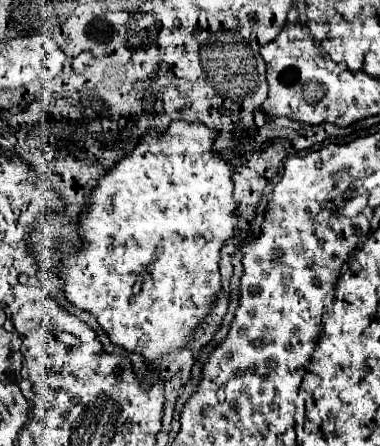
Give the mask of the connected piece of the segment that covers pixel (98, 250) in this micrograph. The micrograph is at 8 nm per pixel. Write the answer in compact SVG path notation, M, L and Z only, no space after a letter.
M174 122L170 124L170 128L162 134L158 132L150 132L146 134L140 144L134 148L134 152L124 158L120 164L114 166L114 170L110 170L100 182L98 188L94 190L94 200L90 200L90 208L82 218L82 238L86 242L86 248L76 254L76 256L62 256L62 268L58 270L58 276L66 282L64 284L64 292L66 298L82 308L88 310L90 314L94 314L100 322L100 326L108 332L110 340L126 350L138 352L146 358L146 362L154 362L158 356L168 354L180 346L186 344L188 336L194 332L194 328L202 322L202 318L208 314L208 308L212 304L212 298L220 292L220 274L218 274L218 260L220 260L220 248L224 244L224 240L228 240L232 236L236 218L234 218L234 208L236 202L232 198L232 180L230 180L230 166L220 160L220 156L212 150L212 142L214 142L214 130L206 128L204 124L194 124L194 122Z

